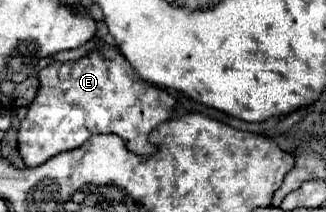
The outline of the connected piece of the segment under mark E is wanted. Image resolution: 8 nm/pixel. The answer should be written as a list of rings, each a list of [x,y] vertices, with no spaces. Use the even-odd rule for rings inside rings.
[[[114,45],[94,49],[78,61],[50,63],[38,75],[38,95],[18,129],[18,151],[26,167],[42,165],[62,151],[76,149],[98,133],[118,135],[136,155],[154,155],[156,149],[148,143],[148,135],[172,117],[176,105],[166,89],[146,83]]]

